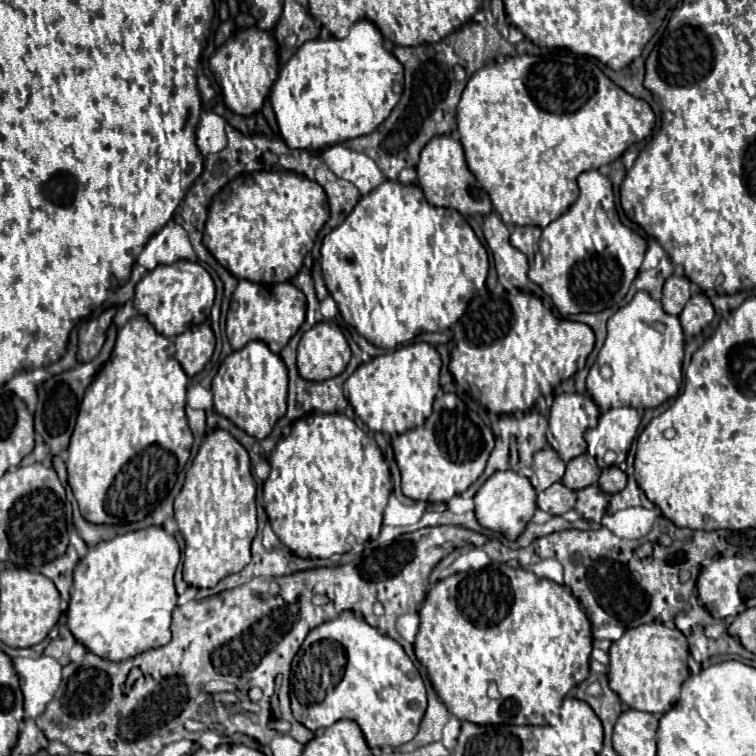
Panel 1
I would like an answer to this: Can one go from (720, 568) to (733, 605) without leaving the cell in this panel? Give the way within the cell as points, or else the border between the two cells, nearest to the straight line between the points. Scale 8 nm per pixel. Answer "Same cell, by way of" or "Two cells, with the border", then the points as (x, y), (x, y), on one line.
Same cell, by way of (721, 578)

